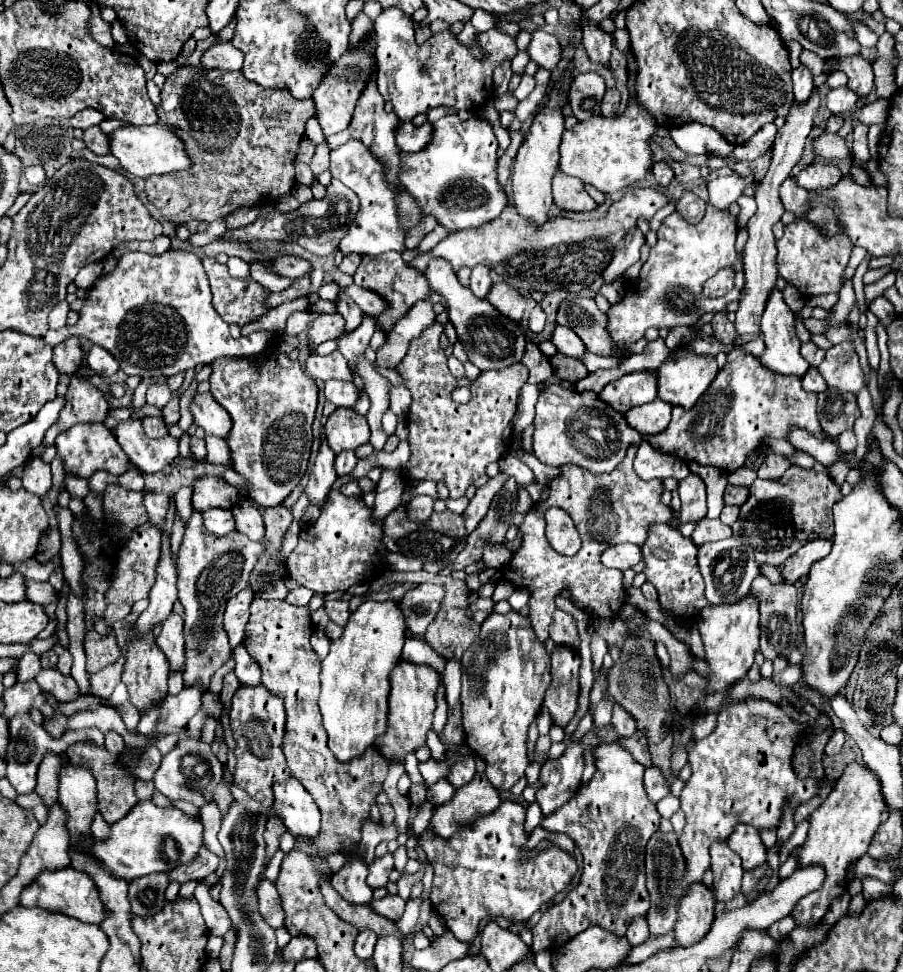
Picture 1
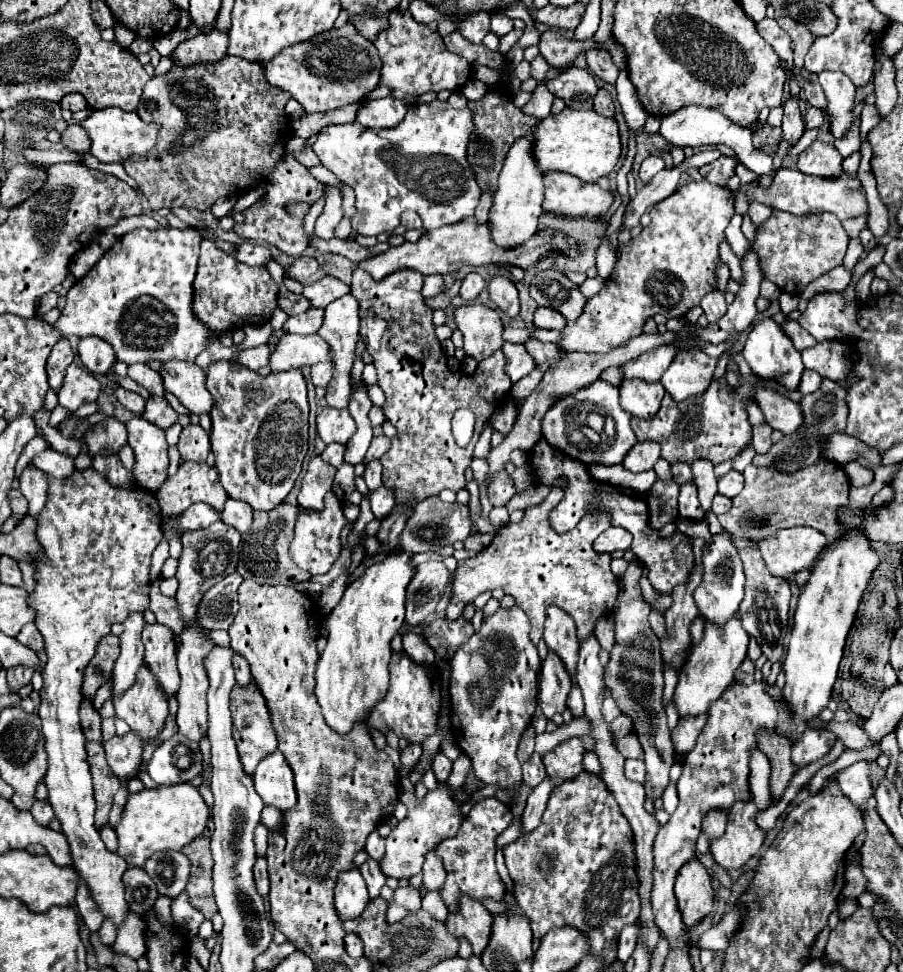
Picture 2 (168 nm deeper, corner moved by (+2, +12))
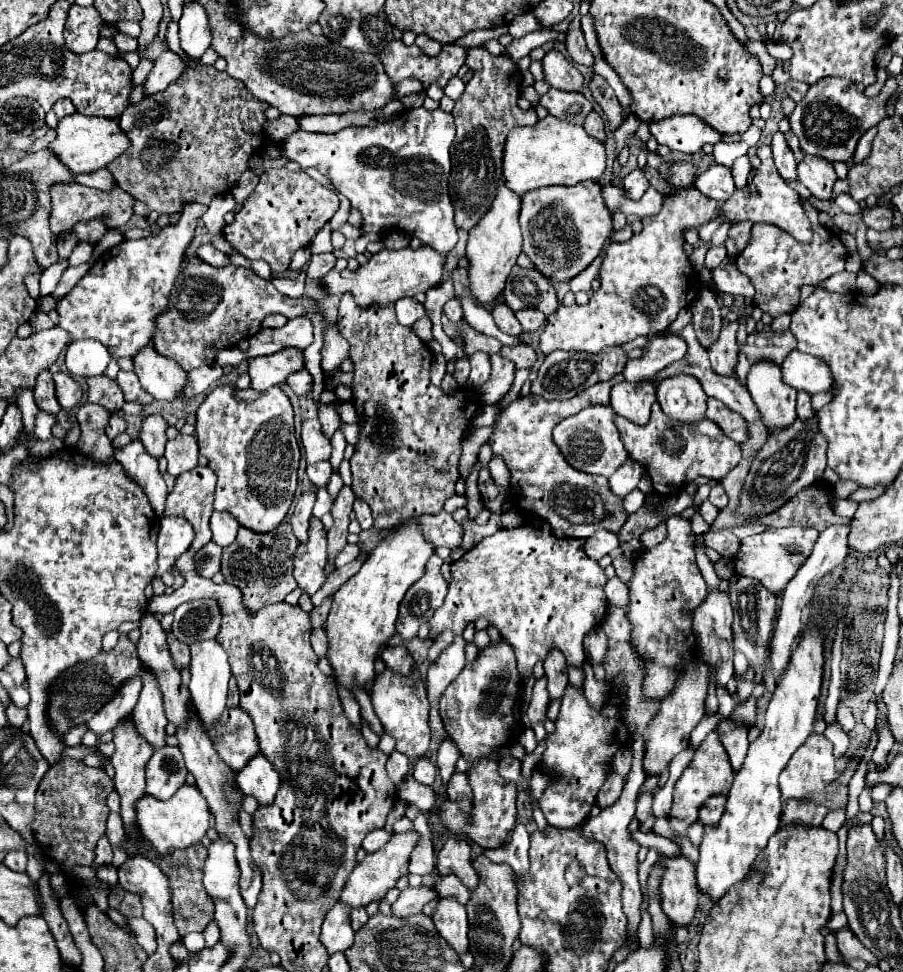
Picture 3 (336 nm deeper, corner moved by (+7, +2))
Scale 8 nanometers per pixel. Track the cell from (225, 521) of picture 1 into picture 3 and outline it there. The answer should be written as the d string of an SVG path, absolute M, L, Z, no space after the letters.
M170 516L160 520L158 528L158 574L170 570L170 566L178 560L180 554L188 550L192 544L192 524L180 516Z

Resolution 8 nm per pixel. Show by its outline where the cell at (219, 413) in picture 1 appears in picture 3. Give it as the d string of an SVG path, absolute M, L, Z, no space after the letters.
M146 346L134 358L134 372L140 384L160 402L182 400L182 392L188 384L188 372L180 370L180 364L160 356L152 346Z

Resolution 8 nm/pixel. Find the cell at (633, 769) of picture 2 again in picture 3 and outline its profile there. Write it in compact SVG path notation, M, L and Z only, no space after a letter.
M612 772L612 774L608 776L604 788L600 788L600 792L598 792L598 800L596 800L596 802L598 802L602 808L606 808L606 806L610 806L612 802L616 802L618 796L620 796L620 792L622 792L624 782L626 782L626 780L624 780L620 774Z

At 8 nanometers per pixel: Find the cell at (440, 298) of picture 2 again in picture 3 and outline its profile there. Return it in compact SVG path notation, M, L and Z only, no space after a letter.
M404 298L404 300L398 300L394 304L394 310L396 310L396 318L400 324L404 326L412 326L416 320L428 316L428 310L424 304L416 302L414 298Z

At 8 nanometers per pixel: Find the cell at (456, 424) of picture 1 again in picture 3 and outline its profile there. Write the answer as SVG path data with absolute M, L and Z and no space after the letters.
M348 292L340 300L338 326L352 344L352 392L362 422L362 440L350 460L356 496L372 508L378 530L392 530L398 522L442 512L458 480L462 436L480 408L478 392L460 388L444 394L430 382L432 352L410 326L398 324L394 306L360 308Z

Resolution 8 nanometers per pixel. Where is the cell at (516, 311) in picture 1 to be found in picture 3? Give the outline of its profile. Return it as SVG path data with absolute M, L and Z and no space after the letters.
M496 304L494 310L492 310L492 316L494 316L494 322L496 326L506 332L506 334L512 334L512 336L518 336L522 332L520 328L520 322L516 320L514 312L506 306L506 304Z

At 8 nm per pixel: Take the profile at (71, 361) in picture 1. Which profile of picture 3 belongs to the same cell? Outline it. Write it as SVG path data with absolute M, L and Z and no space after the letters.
M44 370L38 374L36 378L36 388L34 388L34 400L38 404L40 410L50 412L50 414L58 414L60 412L60 404L56 400L54 394L54 384L52 384L52 372Z

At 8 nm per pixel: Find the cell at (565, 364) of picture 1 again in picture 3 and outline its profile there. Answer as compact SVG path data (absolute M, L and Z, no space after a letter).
M522 344L522 346L502 346L500 356L512 360L516 364L516 368L532 368L534 362L538 360L534 348L528 346L528 344Z

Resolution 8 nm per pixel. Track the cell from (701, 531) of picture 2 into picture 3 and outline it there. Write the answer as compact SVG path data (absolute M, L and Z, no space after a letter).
M660 524L660 526L656 526L656 528L648 530L648 532L644 532L644 534L640 536L640 540L642 540L642 544L644 544L646 548L652 548L652 546L660 544L660 542L662 542L666 536L668 536L666 526L664 526L664 524Z

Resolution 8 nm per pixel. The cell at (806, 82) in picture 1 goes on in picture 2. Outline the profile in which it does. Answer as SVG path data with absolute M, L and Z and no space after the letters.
M789 98L783 108L785 108L783 126L781 126L783 128L783 140L793 146L793 144L797 144L797 140L805 132L803 118L801 118L801 112L799 112L799 100L797 98Z

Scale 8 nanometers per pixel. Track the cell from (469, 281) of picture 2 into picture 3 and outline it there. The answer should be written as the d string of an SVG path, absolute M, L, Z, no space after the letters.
M454 296L444 304L444 314L450 318L450 322L460 322L462 320L462 310L460 310L460 298Z

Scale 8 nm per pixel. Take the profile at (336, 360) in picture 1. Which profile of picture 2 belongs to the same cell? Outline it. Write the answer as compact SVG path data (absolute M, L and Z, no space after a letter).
M285 334L275 344L269 368L271 372L287 372L315 362L329 362L329 346L325 346L325 340L319 334Z

